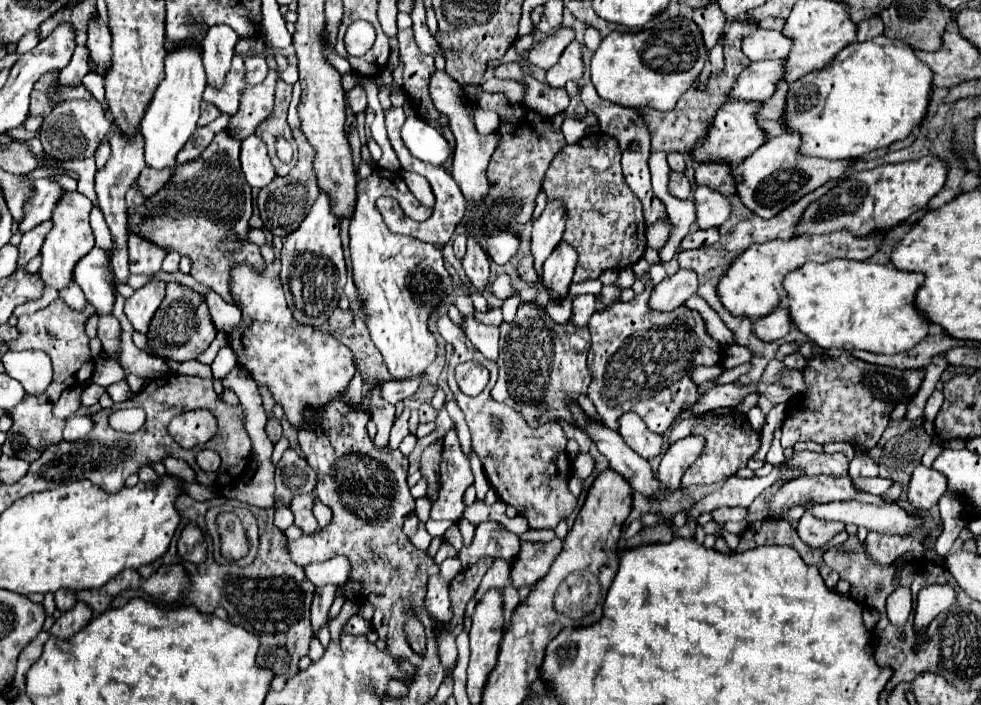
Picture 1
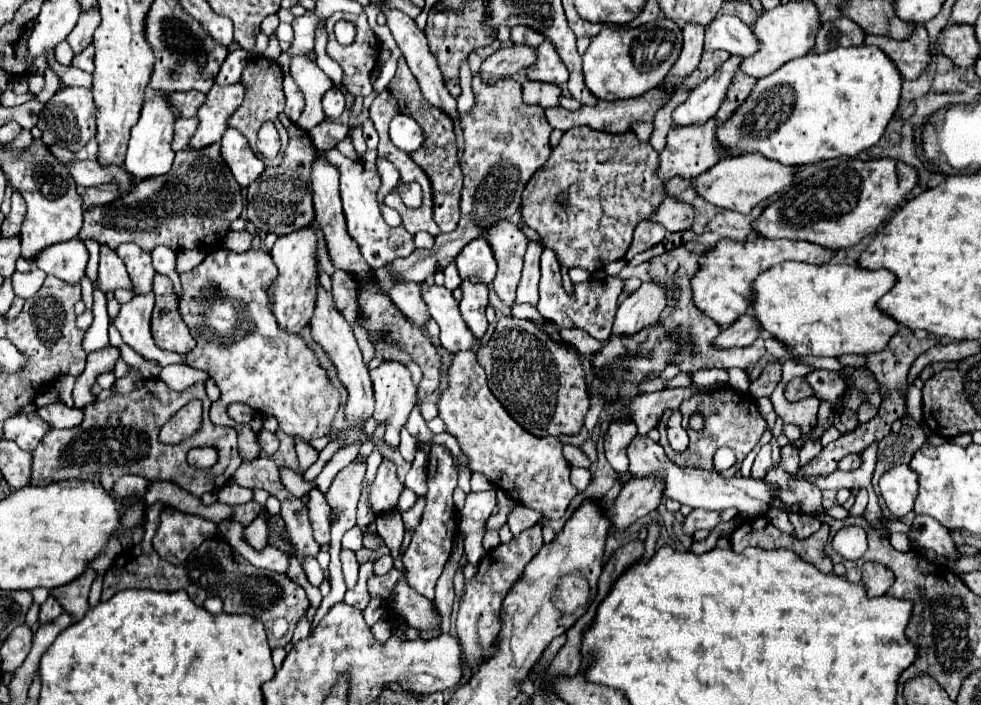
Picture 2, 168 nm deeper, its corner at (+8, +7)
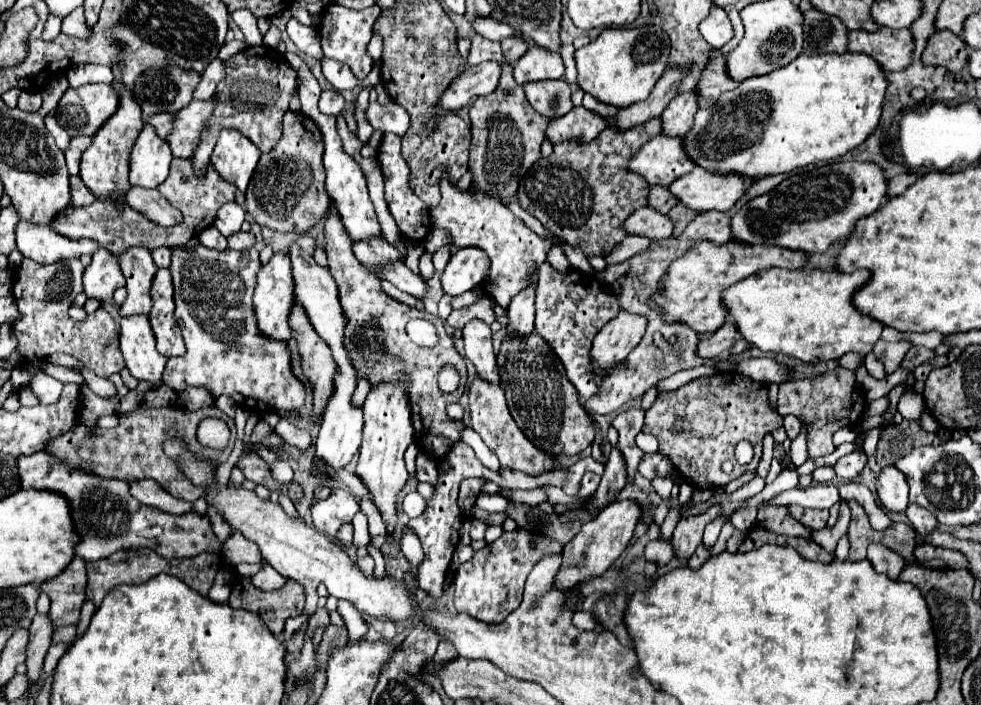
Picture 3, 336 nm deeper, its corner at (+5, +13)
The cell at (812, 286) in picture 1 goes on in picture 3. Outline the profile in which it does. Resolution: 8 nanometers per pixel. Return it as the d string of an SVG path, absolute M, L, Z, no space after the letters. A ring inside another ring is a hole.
M763 269L723 293L723 303L739 333L761 351L783 353L807 363L839 359L855 351L867 355L881 337L883 323L863 315L853 305L853 295L871 279L871 271L843 273L839 269Z

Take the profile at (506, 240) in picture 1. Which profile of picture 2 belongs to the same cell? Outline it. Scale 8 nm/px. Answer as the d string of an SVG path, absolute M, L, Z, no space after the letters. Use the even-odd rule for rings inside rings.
M482 237L470 241L454 259L454 263L462 281L492 283L496 277L496 261L492 257L492 249L488 249Z

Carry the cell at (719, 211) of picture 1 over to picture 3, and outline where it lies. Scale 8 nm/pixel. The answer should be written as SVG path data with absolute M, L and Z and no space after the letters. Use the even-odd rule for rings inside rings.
M645 205L627 219L625 229L629 235L665 239L673 235L673 221L667 215L659 215L659 211L653 211L653 207Z

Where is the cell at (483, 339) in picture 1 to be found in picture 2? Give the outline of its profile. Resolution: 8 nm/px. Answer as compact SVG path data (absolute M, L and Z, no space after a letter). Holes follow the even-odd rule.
M420 285L422 301L426 303L430 315L440 325L440 345L448 351L464 351L470 349L476 339L472 333L468 333L468 327L464 325L464 319L458 311L458 301L452 297L452 293L438 285Z

